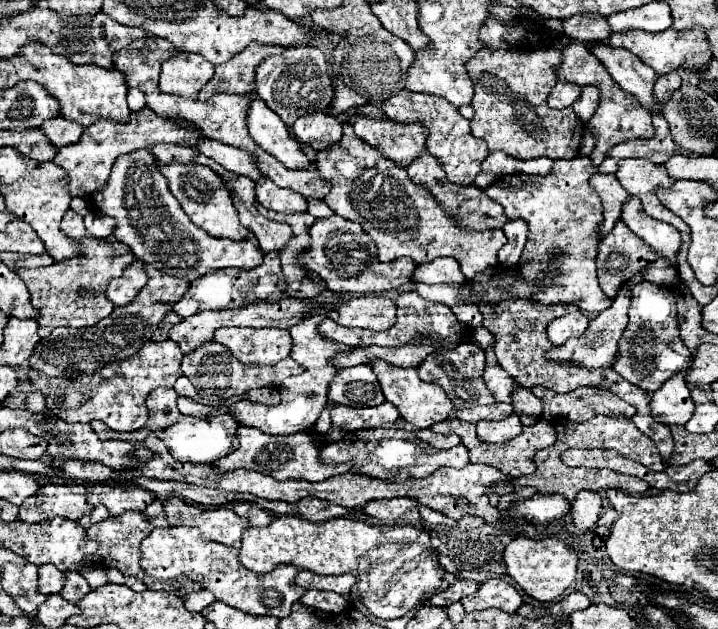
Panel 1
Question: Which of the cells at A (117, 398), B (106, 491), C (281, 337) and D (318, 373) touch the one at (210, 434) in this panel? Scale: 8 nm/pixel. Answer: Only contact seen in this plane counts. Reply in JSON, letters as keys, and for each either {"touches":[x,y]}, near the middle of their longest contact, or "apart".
{"A":{"touches":[145,407]},"B":"apart","C":"apart","D":{"touches":[234,419]}}

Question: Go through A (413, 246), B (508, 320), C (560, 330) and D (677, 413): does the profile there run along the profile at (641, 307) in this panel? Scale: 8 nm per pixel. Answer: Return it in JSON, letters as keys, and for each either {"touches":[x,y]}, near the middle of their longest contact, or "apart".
{"A":"apart","B":{"touches":[630,381]},"C":"apart","D":{"touches":[669,378]}}

